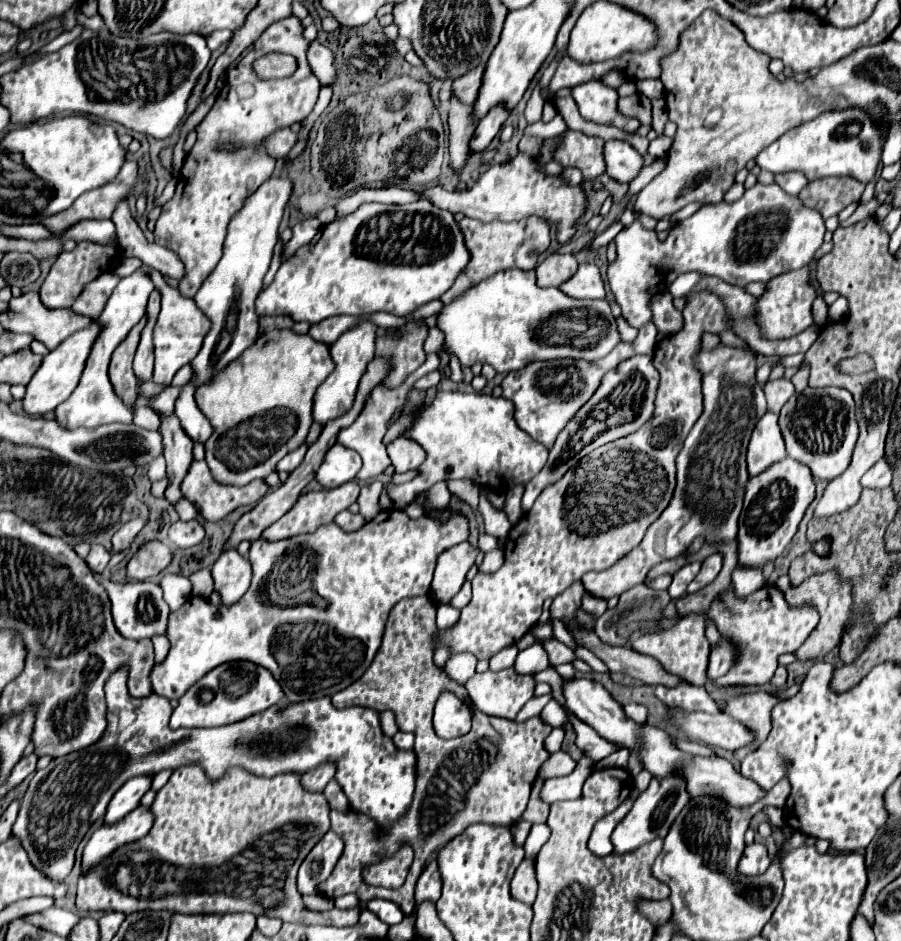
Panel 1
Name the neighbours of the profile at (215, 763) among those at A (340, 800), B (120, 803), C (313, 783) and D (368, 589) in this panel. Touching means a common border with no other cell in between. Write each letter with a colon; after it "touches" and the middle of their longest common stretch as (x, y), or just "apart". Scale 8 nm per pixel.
A: touches (344, 794)
B: touches (122, 787)
C: touches (320, 765)
D: touches (308, 699)

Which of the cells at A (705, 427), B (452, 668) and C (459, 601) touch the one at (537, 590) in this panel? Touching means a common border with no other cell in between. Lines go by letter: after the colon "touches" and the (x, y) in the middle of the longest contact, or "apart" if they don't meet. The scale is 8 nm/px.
A: touches (662, 511)
B: touches (467, 653)
C: touches (470, 597)

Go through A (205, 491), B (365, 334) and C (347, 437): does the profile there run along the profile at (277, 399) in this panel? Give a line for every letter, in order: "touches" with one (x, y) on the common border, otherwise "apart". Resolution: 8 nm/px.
A: touches (228, 483)
B: touches (321, 383)
C: apart

